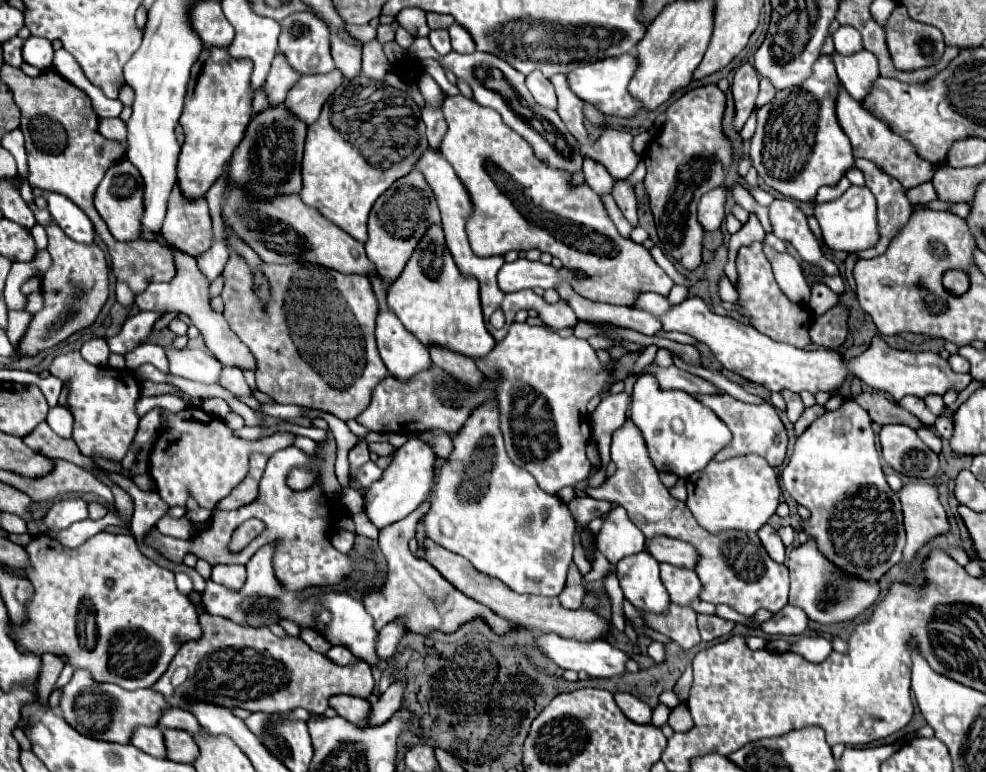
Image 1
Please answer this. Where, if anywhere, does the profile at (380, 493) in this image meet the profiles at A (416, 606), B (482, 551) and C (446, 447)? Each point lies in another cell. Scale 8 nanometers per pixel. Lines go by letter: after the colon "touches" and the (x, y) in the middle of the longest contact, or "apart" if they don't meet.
A: touches (408, 515)
B: touches (434, 481)
C: touches (431, 445)

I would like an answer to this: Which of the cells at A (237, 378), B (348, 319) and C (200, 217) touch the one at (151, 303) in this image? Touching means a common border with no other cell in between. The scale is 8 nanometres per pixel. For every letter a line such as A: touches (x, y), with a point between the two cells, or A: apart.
A: touches (234, 367)
B: touches (252, 354)
C: touches (176, 247)

